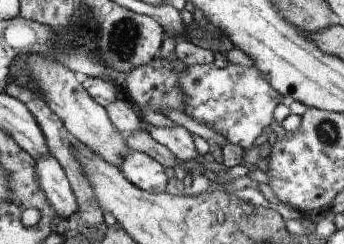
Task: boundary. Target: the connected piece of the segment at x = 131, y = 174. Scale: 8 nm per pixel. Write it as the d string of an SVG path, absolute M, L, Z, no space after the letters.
M132 151L124 158L119 169L136 187L147 192L165 192L168 176L165 167L158 160L144 152Z

